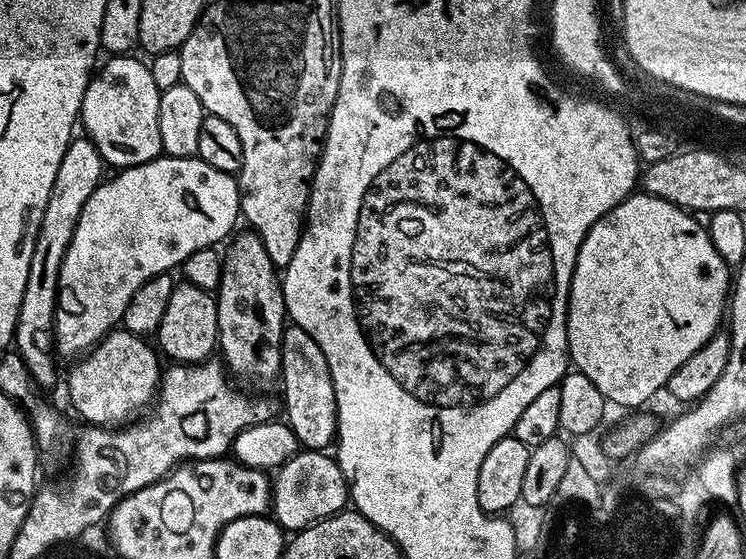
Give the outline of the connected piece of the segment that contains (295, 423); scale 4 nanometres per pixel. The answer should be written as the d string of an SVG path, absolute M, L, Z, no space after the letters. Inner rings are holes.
M285 327L280 347L279 383L284 384L284 412L286 423L294 430L301 446L308 450L328 450L336 438L336 391L332 385L326 354L306 330ZM288 415L288 416L287 416Z

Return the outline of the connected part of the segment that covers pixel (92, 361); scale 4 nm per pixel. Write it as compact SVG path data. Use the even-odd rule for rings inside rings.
M113 330L87 355L73 363L77 364L68 372L68 396L72 399L73 410L84 419L84 422L92 426L120 426L129 418L143 413L153 403L160 386L162 363L160 364L161 357L157 349L148 343L145 337L135 336L133 332Z

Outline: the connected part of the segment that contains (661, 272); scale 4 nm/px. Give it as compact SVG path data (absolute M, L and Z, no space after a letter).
M633 194L614 206L598 223L586 234L580 247L580 253L574 258L576 269L570 272L570 287L568 288L568 303L566 317L568 320L568 355L575 371L586 374L594 386L604 395L605 401L621 404L624 410L636 410L644 404L656 391L663 389L668 379L690 358L690 354L697 352L706 341L715 336L721 327L720 319L725 319L726 305L730 300L730 265L718 254L714 242L710 242L708 229L700 224L693 213L674 206L662 198L654 198L647 194Z

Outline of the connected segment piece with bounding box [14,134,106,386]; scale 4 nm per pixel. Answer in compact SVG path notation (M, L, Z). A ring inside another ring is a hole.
M77 135L68 143L66 154L58 166L58 174L54 174L50 202L46 202L46 214L42 214L42 226L38 230L34 254L30 258L30 274L26 282L26 290L22 294L22 306L18 310L14 337L15 347L28 363L28 371L32 373L32 379L40 386L52 384L56 380L54 325L62 260L74 238L74 230L78 226L82 206L86 206L90 194L94 194L96 187L105 179L104 171L106 171L104 159L94 146L94 142L89 140L87 135Z

